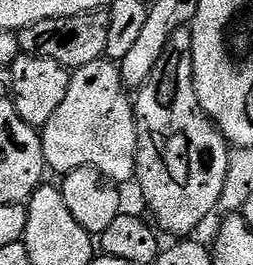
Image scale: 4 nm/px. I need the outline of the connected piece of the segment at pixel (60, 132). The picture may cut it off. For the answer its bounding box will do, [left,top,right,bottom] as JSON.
[40,58,138,186]

